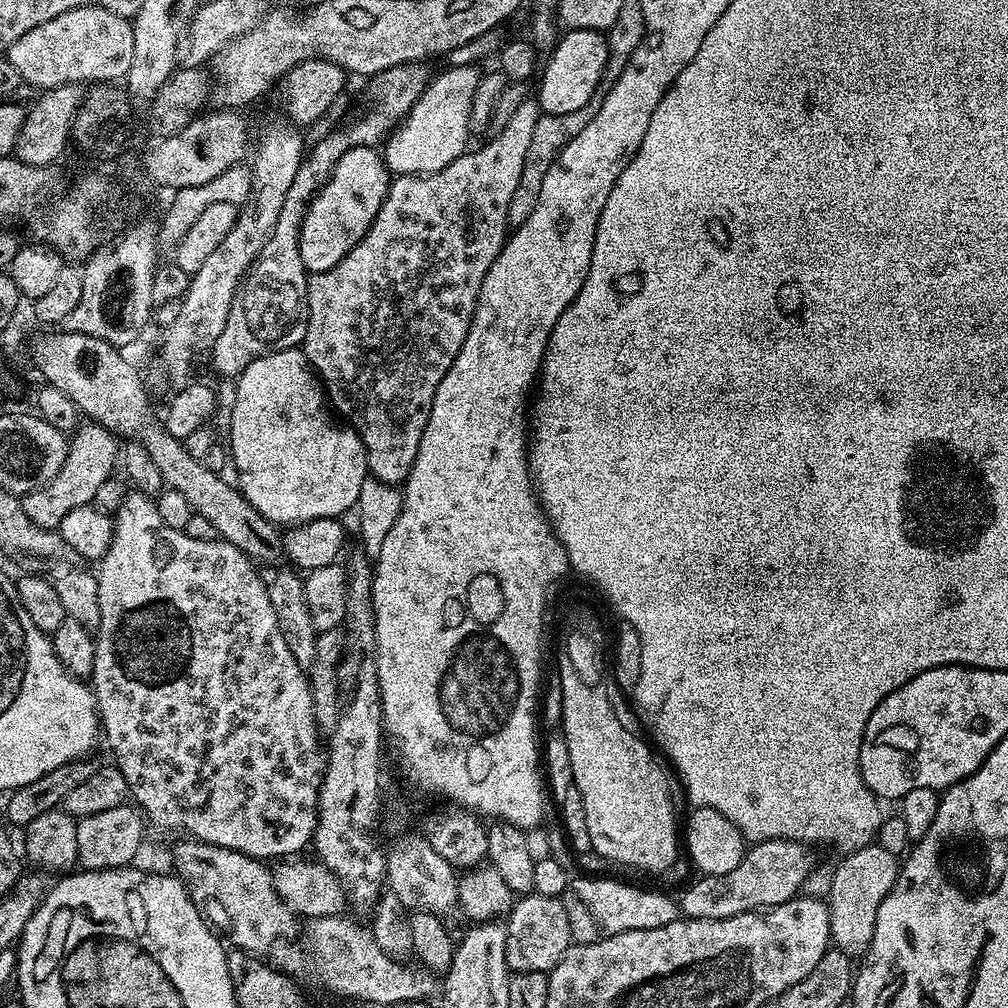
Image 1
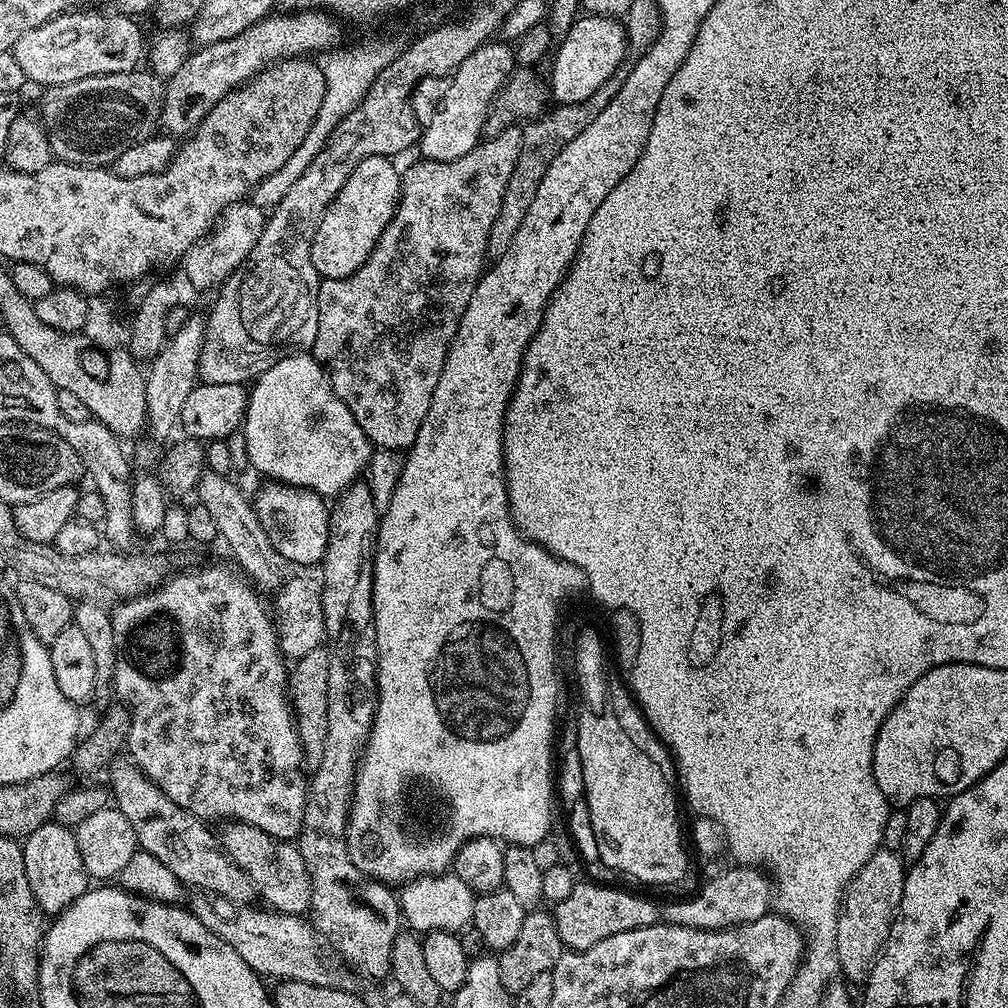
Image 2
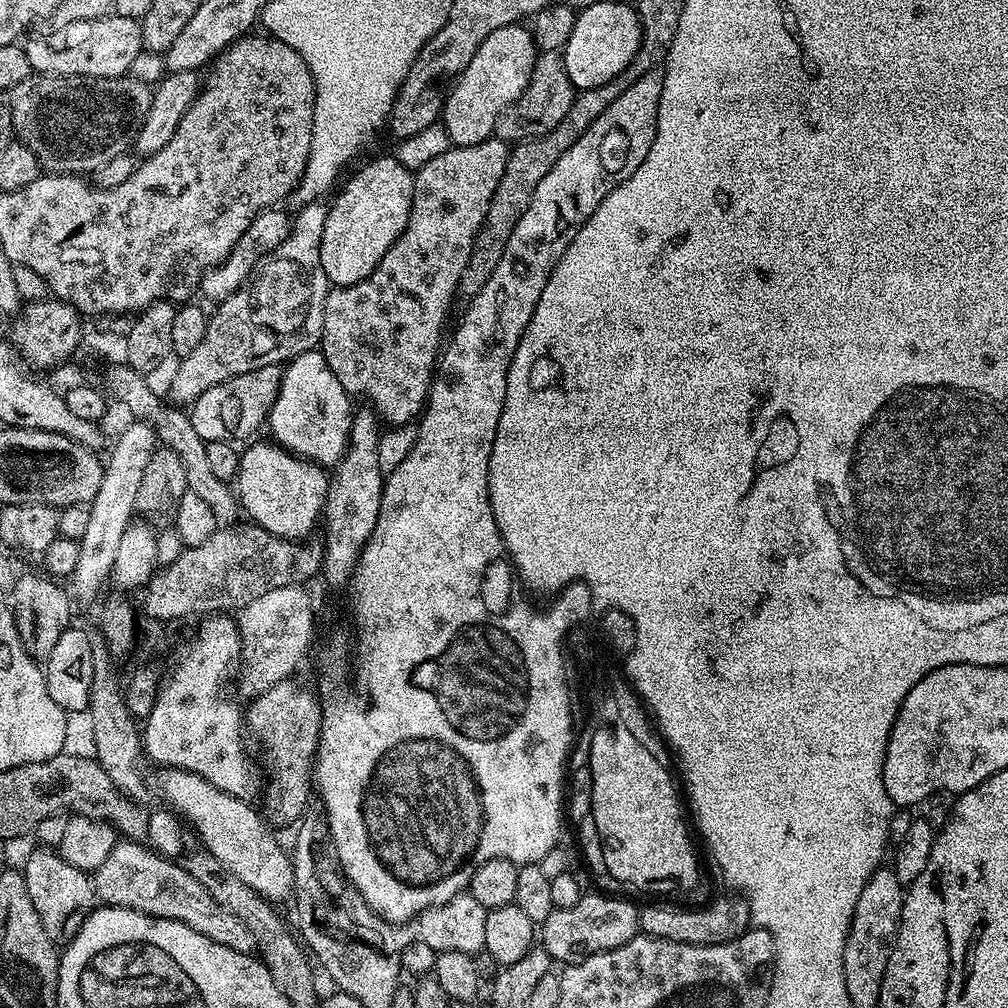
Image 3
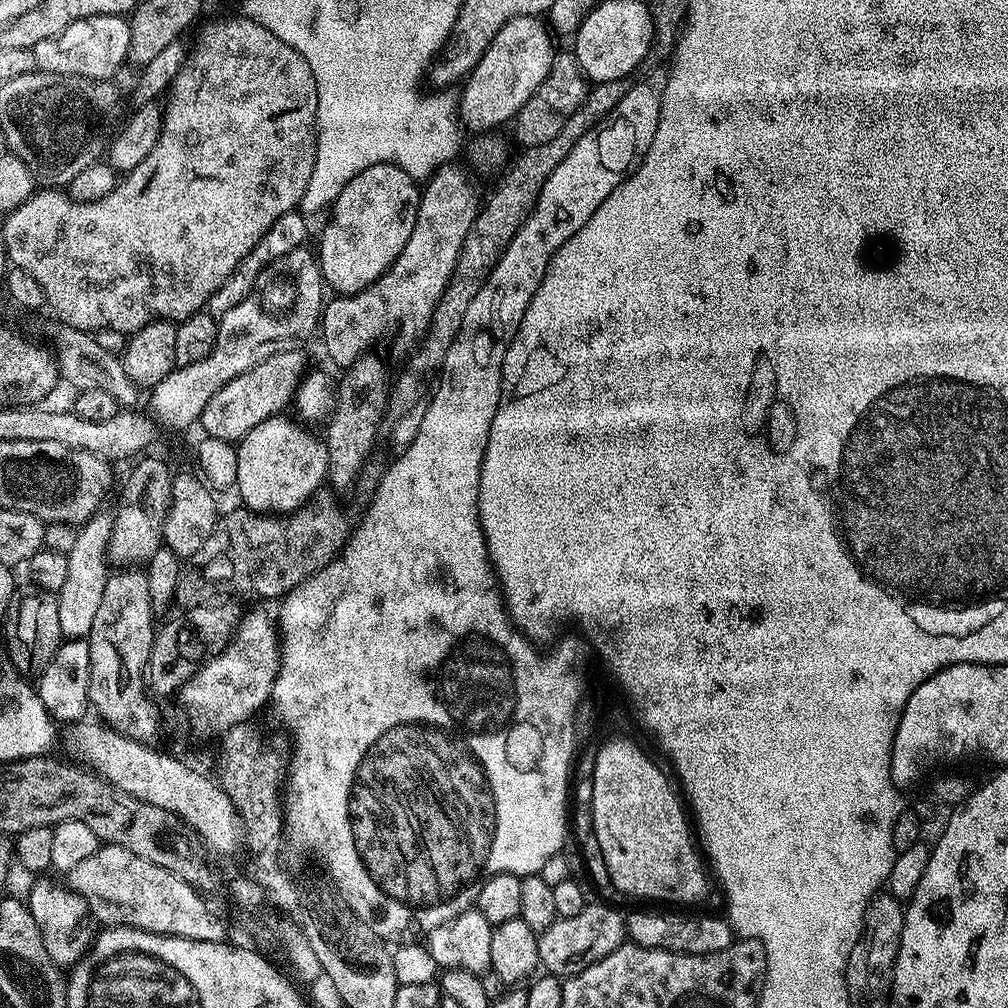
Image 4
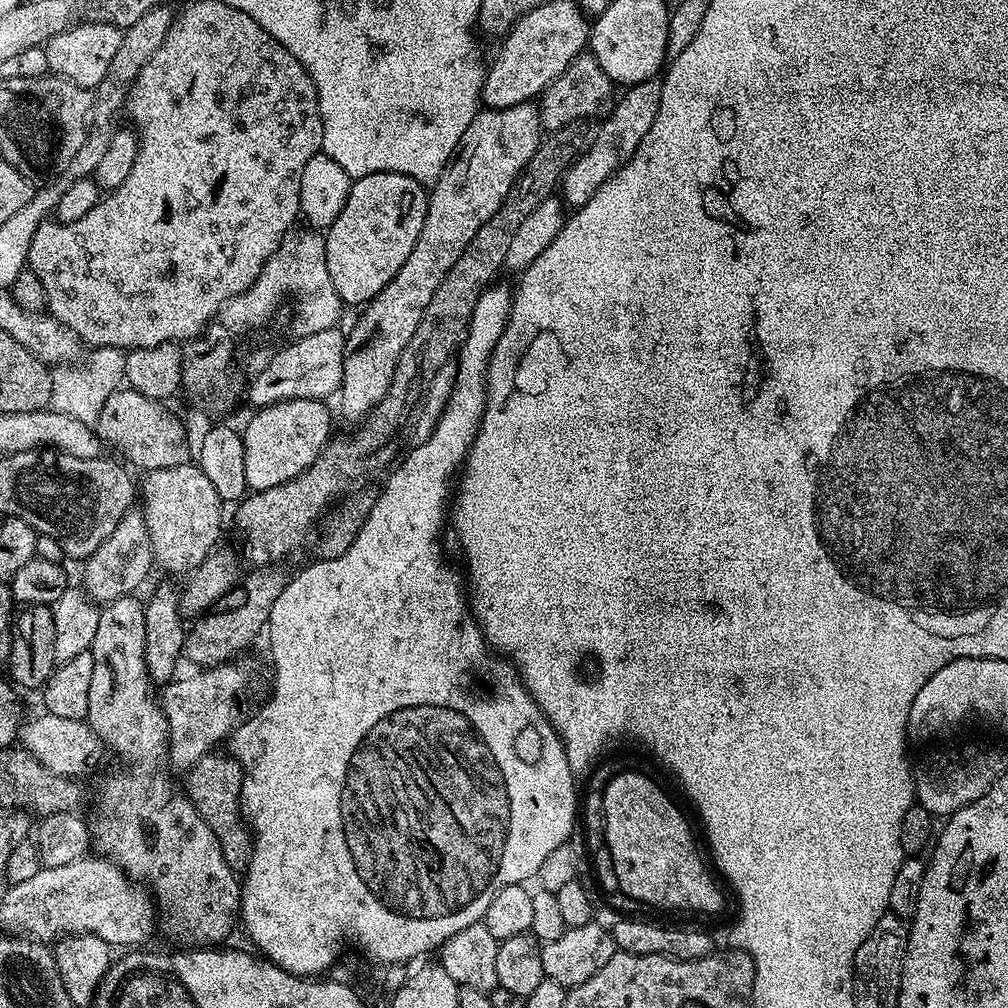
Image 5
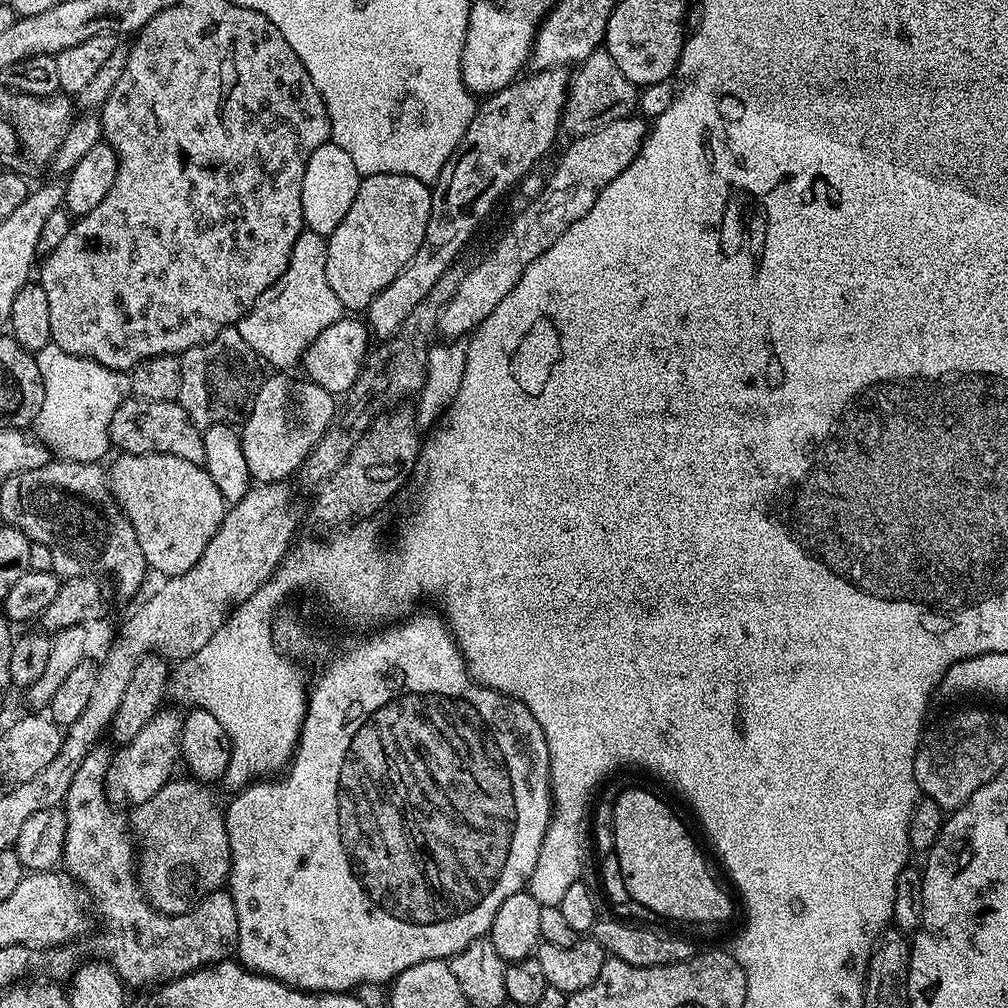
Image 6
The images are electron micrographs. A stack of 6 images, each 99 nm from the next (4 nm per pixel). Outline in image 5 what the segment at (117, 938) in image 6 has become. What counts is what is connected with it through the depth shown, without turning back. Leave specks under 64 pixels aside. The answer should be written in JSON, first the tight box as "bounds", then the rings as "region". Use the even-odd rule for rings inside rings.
{"bounds":[86,595,242,946],"region":[[[135,595],[130,596],[123,596],[122,598],[118,598],[114,602],[110,602],[109,604],[103,605],[103,607],[100,608],[100,617],[98,618],[98,631],[94,634],[94,642],[91,646],[91,653],[92,657],[94,658],[94,675],[92,677],[92,681],[90,682],[90,706],[88,707],[88,715],[86,717],[86,723],[91,726],[91,728],[94,730],[94,734],[96,737],[100,740],[101,745],[105,749],[109,748],[110,751],[113,752],[114,755],[117,756],[120,760],[128,760],[124,764],[124,768],[120,768],[117,770],[117,772],[112,772],[109,774],[109,776],[104,776],[100,780],[100,785],[96,788],[96,817],[91,817],[90,820],[90,840],[91,843],[94,845],[95,851],[97,853],[103,854],[105,857],[108,858],[114,858],[114,863],[128,875],[133,881],[141,882],[140,880],[145,880],[146,883],[149,884],[150,887],[152,887],[151,895],[155,897],[157,901],[158,899],[161,900],[162,903],[165,904],[164,908],[164,916],[166,919],[168,919],[168,928],[172,932],[176,932],[176,936],[178,939],[181,940],[181,945],[184,946],[220,946],[225,943],[224,939],[227,938],[228,935],[231,934],[232,931],[235,930],[235,928],[238,928],[238,925],[241,923],[240,918],[240,885],[242,883],[241,877],[237,875],[237,873],[234,871],[233,865],[229,864],[227,858],[224,856],[224,848],[222,845],[218,842],[218,838],[214,834],[214,830],[211,828],[211,826],[205,822],[205,820],[202,818],[202,814],[198,814],[198,810],[195,808],[195,806],[192,805],[191,800],[188,799],[187,796],[184,795],[183,791],[178,790],[178,784],[176,781],[176,784],[174,781],[171,780],[170,777],[168,777],[169,769],[166,767],[166,761],[168,760],[168,723],[166,722],[164,718],[164,709],[162,707],[161,701],[159,699],[156,700],[154,697],[152,697],[152,688],[153,685],[150,683],[148,679],[148,671],[146,670],[146,664],[144,662],[144,651],[146,650],[146,618],[144,617],[144,610],[141,604],[141,601],[136,601],[137,597]]]}

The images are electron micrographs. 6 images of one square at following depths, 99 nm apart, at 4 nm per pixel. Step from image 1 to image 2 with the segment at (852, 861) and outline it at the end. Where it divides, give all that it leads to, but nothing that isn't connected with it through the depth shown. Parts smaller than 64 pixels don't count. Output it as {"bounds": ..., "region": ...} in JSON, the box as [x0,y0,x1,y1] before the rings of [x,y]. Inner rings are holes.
{"bounds":[836,847,906,986],"region":[[[881,847],[848,883],[844,899],[840,902],[840,917],[836,927],[836,953],[845,981],[853,980],[857,986],[867,981],[876,959],[884,950],[896,911],[900,908],[905,875],[906,864],[901,853]]]}

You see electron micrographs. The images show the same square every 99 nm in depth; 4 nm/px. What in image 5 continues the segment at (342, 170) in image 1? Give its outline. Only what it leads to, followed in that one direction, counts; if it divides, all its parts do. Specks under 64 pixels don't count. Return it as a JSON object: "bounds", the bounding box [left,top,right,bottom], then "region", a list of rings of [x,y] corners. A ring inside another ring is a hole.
{"bounds":[326,172,428,306],"region":[[[379,172],[366,174],[362,178],[351,181],[349,196],[346,198],[342,212],[326,229],[326,270],[330,270],[330,282],[334,282],[334,290],[338,290],[341,301],[345,305],[363,306],[374,299],[385,286],[402,270],[402,262],[410,258],[410,250],[414,250],[414,242],[418,242],[418,234],[422,234],[422,226],[428,209],[428,192],[425,185],[406,174]]]}

